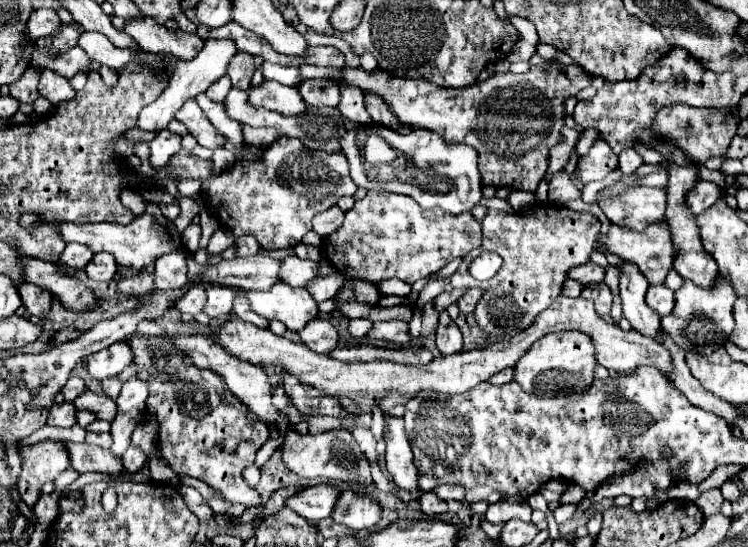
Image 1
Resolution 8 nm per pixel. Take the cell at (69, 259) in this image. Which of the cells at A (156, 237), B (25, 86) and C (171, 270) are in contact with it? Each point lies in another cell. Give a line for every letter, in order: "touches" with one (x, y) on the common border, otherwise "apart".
A: touches (82, 243)
B: apart
C: apart

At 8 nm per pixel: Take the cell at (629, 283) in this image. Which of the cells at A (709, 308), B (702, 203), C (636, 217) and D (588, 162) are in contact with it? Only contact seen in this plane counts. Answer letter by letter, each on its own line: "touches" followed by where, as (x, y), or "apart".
A: touches (661, 327)
B: apart
C: apart
D: apart

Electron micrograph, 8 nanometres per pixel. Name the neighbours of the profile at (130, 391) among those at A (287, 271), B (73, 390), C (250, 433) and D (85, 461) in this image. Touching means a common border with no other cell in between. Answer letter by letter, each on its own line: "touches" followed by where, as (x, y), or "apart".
A: apart
B: apart
C: touches (147, 394)
D: touches (113, 453)

